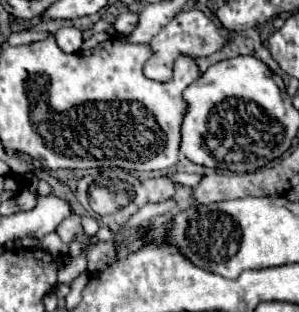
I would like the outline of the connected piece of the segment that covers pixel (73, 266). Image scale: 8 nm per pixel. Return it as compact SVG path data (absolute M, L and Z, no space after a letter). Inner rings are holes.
M83 253L77 259L71 259L71 261L65 263L65 267L59 271L59 283L71 285L85 271L87 271L87 259L85 259L85 253Z

